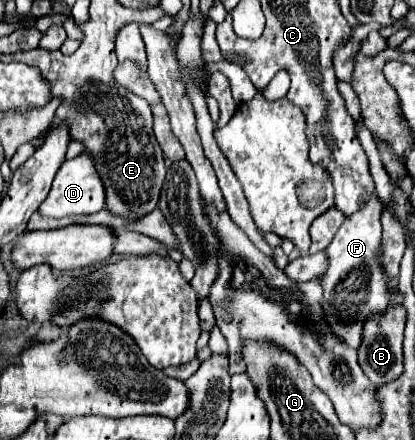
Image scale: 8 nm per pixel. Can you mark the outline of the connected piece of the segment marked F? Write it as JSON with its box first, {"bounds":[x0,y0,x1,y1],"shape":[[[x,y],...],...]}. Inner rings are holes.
{"bounds":[320,195,390,351],"shape":[[[370,195],[362,211],[344,219],[342,227],[338,229],[332,243],[324,251],[328,257],[328,269],[320,277],[322,289],[324,289],[324,295],[320,299],[324,321],[342,343],[346,343],[356,351],[362,343],[364,323],[370,317],[384,315],[390,301],[388,279],[384,275],[382,263],[378,261],[380,243],[382,243],[380,211],[382,211],[382,203],[378,201],[376,195]]]}

